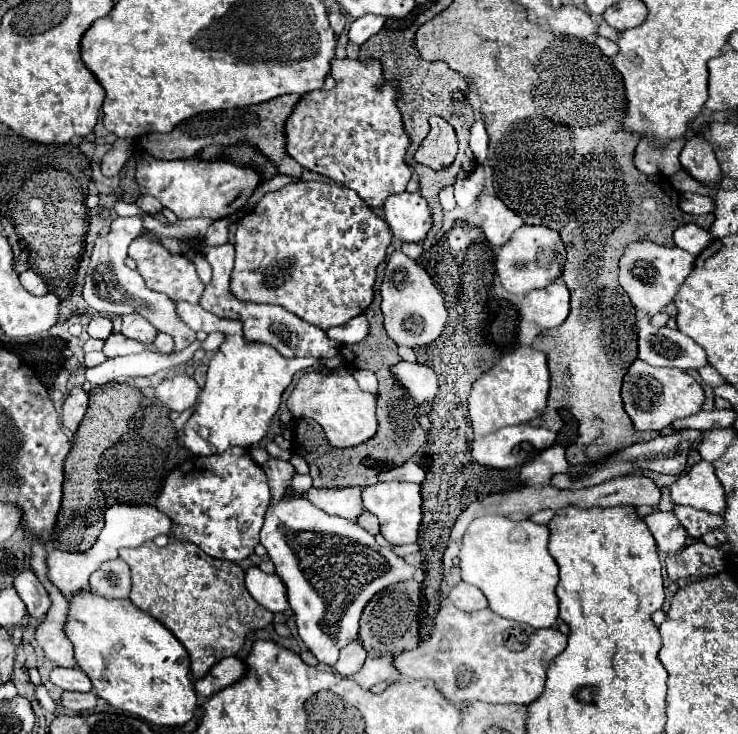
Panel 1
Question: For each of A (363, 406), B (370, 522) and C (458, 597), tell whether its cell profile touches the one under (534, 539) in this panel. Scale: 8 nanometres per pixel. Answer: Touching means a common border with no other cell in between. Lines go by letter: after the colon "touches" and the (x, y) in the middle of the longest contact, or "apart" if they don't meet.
A: apart
B: apart
C: touches (478, 589)

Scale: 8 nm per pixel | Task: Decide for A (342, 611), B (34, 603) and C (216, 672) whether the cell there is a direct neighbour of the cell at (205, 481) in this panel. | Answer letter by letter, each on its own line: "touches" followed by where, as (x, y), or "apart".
A: touches (268, 504)
B: apart
C: apart

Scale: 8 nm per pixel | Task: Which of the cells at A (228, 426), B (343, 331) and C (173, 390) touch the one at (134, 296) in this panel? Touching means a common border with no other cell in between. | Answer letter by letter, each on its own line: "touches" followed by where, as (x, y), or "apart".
A: touches (190, 327)
B: apart
C: apart

